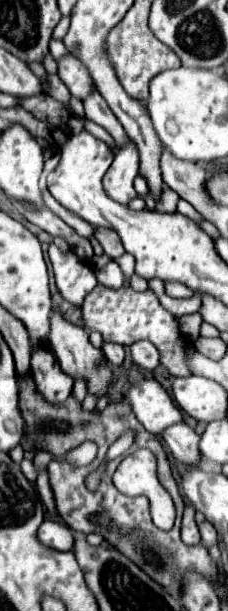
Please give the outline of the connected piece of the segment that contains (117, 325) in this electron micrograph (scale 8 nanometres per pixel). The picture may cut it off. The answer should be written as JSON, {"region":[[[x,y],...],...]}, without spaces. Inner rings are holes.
{"region":[[[98,284],[90,296],[86,296],[82,304],[82,320],[86,330],[98,330],[104,342],[116,342],[122,346],[130,346],[138,340],[150,340],[160,352],[160,364],[172,376],[190,376],[188,352],[190,340],[182,334],[178,320],[162,308],[158,296],[148,288],[146,292],[136,292],[130,286],[122,286],[118,290],[106,288]]]}

